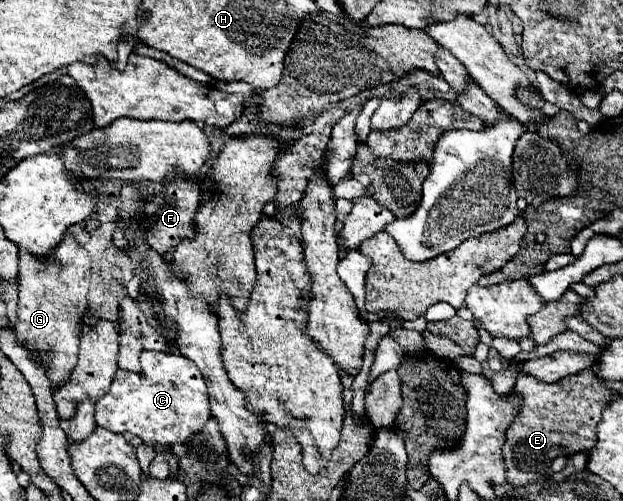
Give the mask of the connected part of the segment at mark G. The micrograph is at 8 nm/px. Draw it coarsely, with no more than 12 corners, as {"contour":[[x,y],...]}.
{"contour":[[74,236],[20,248],[16,336],[52,386],[78,356],[90,256]]}

